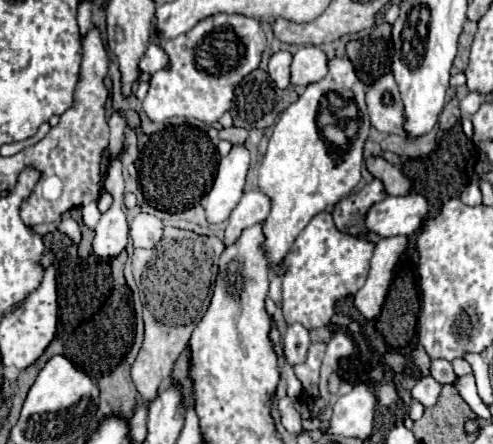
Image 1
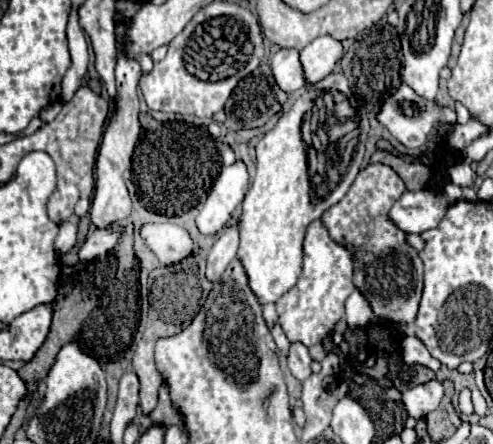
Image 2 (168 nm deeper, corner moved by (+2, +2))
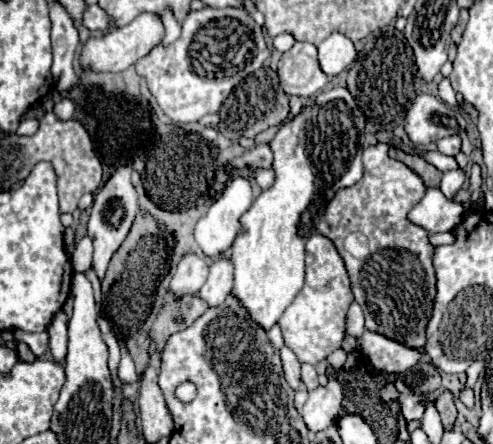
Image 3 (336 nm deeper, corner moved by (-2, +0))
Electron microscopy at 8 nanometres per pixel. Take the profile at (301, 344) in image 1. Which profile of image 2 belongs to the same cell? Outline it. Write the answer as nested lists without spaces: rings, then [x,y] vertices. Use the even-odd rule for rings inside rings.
[[[292,344],[290,346],[290,354],[288,354],[288,368],[290,368],[290,372],[298,380],[306,380],[312,374],[310,364],[312,364],[312,358],[308,354],[308,348],[300,346],[300,344]]]

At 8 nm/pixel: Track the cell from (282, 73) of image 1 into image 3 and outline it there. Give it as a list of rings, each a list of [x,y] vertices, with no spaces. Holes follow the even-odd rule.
[[[296,42],[282,54],[278,62],[278,76],[280,86],[288,96],[308,98],[328,84],[326,74],[320,72],[316,46],[308,42]]]

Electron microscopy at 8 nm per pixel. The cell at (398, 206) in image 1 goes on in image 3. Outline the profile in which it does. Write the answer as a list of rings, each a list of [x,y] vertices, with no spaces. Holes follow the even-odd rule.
[[[428,188],[424,198],[410,210],[408,220],[428,232],[450,232],[460,224],[464,206],[448,200],[438,188]]]

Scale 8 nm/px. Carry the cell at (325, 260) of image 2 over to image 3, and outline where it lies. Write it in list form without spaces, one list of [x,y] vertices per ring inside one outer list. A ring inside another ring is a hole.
[[[314,232],[306,244],[304,288],[298,292],[294,302],[284,310],[278,322],[284,334],[284,344],[290,350],[294,350],[300,362],[318,364],[320,360],[326,360],[336,348],[340,348],[344,340],[344,320],[352,300],[354,296],[350,290],[344,260],[340,258],[338,250],[326,236]]]

